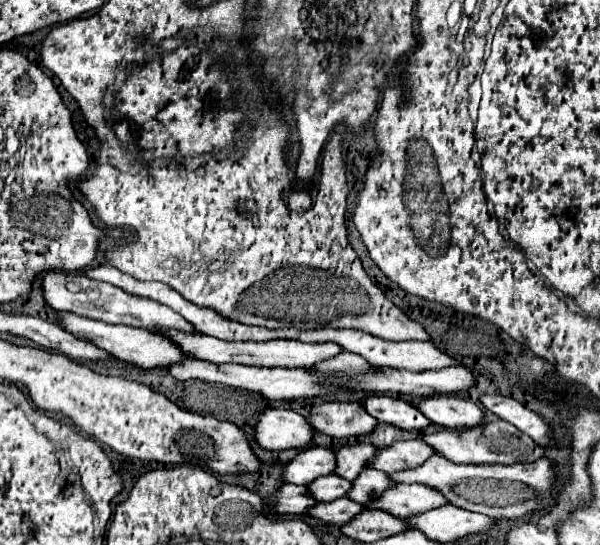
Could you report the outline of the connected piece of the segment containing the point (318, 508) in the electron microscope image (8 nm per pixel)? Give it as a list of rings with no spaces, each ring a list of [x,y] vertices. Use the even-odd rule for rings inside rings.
[[[347,497],[343,499],[335,499],[329,503],[315,503],[315,507],[311,507],[311,511],[305,511],[305,515],[311,515],[315,519],[321,519],[325,523],[335,523],[335,525],[345,525],[347,521],[351,521],[359,511],[363,511],[363,507]]]

